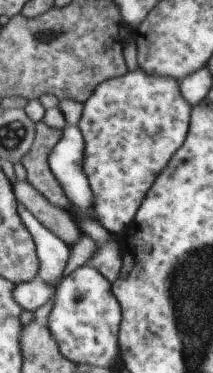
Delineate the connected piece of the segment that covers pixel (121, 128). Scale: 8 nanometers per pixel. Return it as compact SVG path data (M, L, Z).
M137 67L118 78L107 78L82 103L82 114L76 125L84 143L82 170L92 191L96 221L110 234L119 235L133 223L134 215L155 176L161 173L167 160L183 143L192 107L182 96L178 82L167 76L148 74Z

